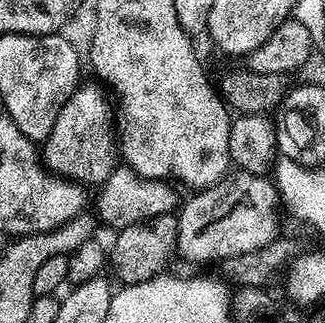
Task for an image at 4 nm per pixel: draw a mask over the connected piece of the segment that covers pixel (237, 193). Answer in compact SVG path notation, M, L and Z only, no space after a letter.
M233 172L194 194L177 214L177 254L187 261L221 262L225 258L225 262L255 252L278 237L283 203L272 177Z

